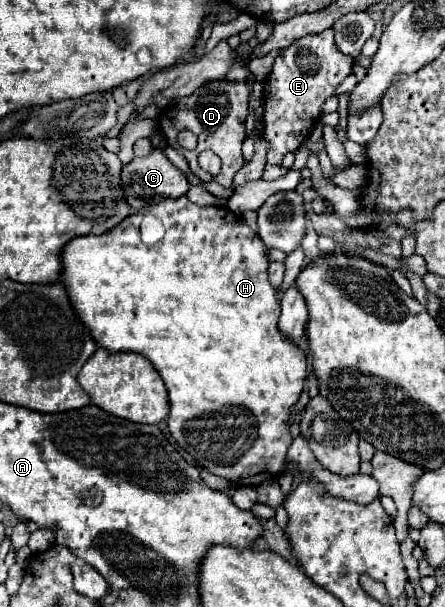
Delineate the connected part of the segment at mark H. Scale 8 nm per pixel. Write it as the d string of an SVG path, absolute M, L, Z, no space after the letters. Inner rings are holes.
M188 197L180 199L166 199L150 209L150 213L162 221L166 233L164 237L148 245L142 241L142 219L146 213L134 213L130 215L118 229L112 229L104 235L84 235L72 239L62 253L62 281L66 285L66 291L70 295L70 301L78 313L78 317L84 321L84 325L90 329L94 341L98 347L104 347L108 351L134 351L144 355L152 361L152 365L158 369L160 377L164 379L170 395L170 415L168 415L168 429L172 437L180 443L182 449L186 449L200 467L208 469L212 475L224 477L230 483L238 487L258 487L260 483L268 479L276 479L286 465L286 451L292 443L292 435L288 429L288 419L292 413L292 407L300 399L300 393L304 389L306 379L306 353L292 343L286 335L278 329L278 317L280 317L280 303L276 297L276 289L268 281L268 257L264 255L262 239L244 223L242 217L234 215L226 207L198 207Z

